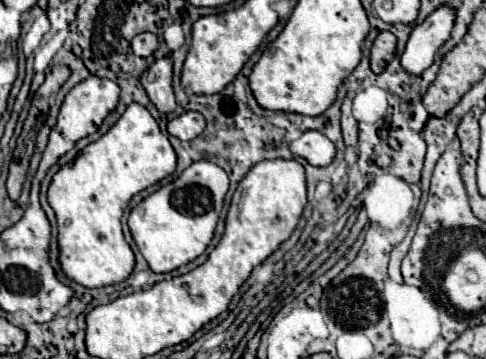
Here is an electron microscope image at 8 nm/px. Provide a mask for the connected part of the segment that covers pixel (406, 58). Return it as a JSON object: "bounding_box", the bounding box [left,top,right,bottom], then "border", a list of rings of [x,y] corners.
{"bounding_box":[401,7,455,75],"border":[[[449,7],[435,9],[423,23],[415,25],[407,47],[401,55],[401,67],[409,75],[421,75],[427,67],[433,65],[437,49],[449,39],[451,27],[455,21],[455,13]]]}

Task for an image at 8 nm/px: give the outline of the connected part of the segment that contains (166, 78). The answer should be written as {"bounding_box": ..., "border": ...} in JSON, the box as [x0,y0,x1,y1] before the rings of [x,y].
{"bounding_box":[141,57,177,113],"border":[[[163,57],[157,59],[141,75],[141,85],[145,87],[149,99],[161,113],[171,113],[177,107],[171,87],[171,71],[173,71],[173,61],[169,57]]]}

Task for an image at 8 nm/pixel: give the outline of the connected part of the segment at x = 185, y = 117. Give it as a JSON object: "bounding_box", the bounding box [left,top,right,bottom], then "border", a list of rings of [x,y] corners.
{"bounding_box":[167,111,205,141],"border":[[[187,111],[175,119],[171,119],[167,123],[167,131],[181,139],[181,141],[189,141],[189,139],[195,139],[201,131],[205,129],[205,119],[201,113],[197,111]]]}

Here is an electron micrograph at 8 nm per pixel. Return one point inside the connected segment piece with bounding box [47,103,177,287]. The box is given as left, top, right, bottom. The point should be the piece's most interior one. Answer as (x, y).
(88, 196)

